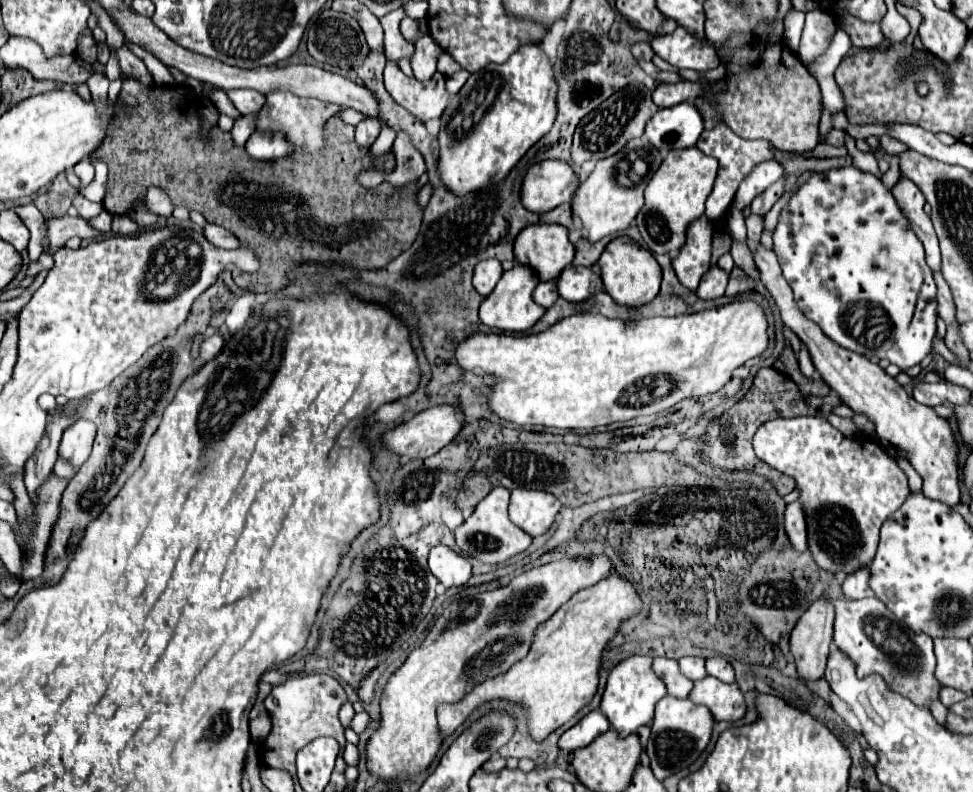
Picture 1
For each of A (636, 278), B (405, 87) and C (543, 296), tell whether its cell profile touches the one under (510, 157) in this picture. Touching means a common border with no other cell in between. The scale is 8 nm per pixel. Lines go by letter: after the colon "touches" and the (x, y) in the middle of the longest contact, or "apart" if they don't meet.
A: apart
B: touches (447, 104)
C: apart

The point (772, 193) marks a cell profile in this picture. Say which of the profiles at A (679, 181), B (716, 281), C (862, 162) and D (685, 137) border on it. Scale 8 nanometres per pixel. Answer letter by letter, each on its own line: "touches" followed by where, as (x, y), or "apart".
A: apart
B: apart
C: apart
D: apart

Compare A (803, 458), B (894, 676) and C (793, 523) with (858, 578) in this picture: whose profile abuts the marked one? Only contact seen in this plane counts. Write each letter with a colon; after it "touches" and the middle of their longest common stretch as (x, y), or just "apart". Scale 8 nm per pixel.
A: touches (855, 571)
B: touches (859, 599)
C: apart

